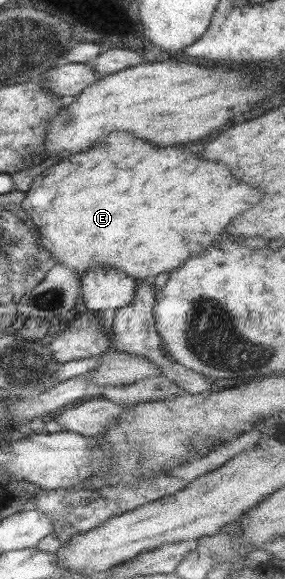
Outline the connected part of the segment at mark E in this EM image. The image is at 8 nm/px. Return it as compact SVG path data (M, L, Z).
M114 131L99 143L92 146L88 152L74 154L74 156L66 158L64 162L54 164L44 170L30 183L29 189L25 192L24 200L21 202L22 208L29 214L28 218L34 224L40 244L49 252L55 264L61 263L74 269L78 278L90 267L114 267L124 272L124 274L130 275L134 280L146 278L147 276L155 277L158 273L164 271L172 272L186 259L196 253L202 253L202 250L221 238L224 235L222 230L230 224L230 220L234 216L238 216L242 210L246 210L246 206L252 206L262 198L262 194L258 190L250 188L248 184L242 184L242 182L234 180L230 176L230 172L226 170L226 166L210 162L210 160L202 160L200 156L196 156L194 152L188 152L184 148L166 146L166 148L160 150L158 146L148 144L148 142L144 142L144 140L136 138L136 136L130 136L126 132Z

